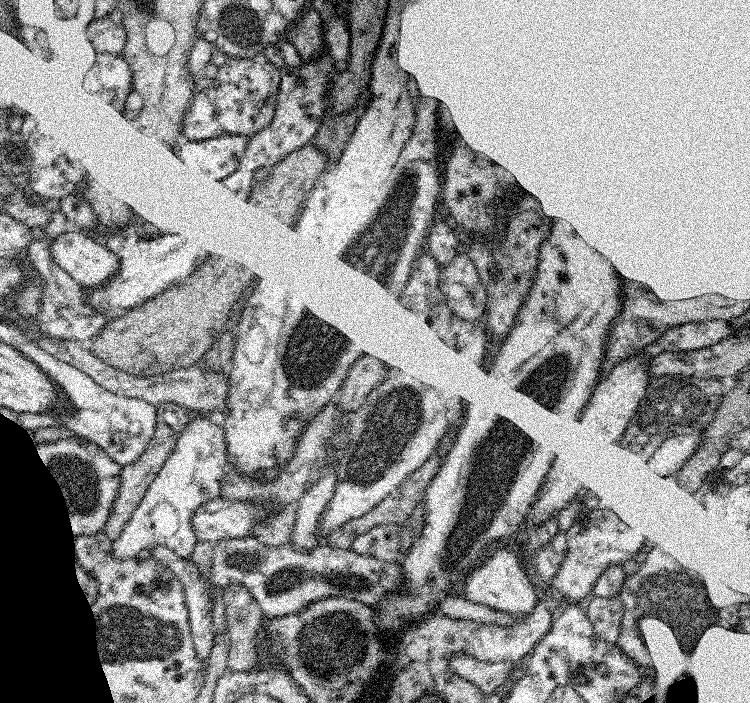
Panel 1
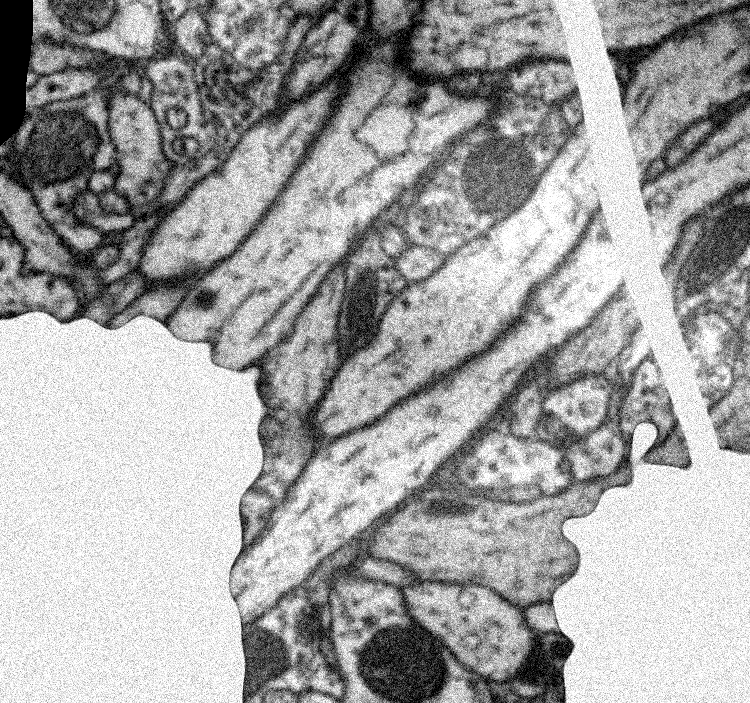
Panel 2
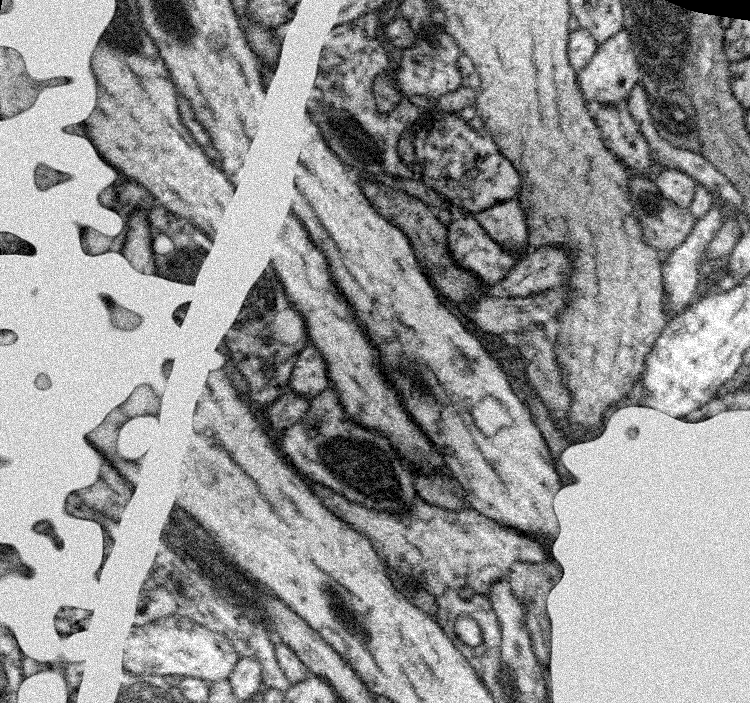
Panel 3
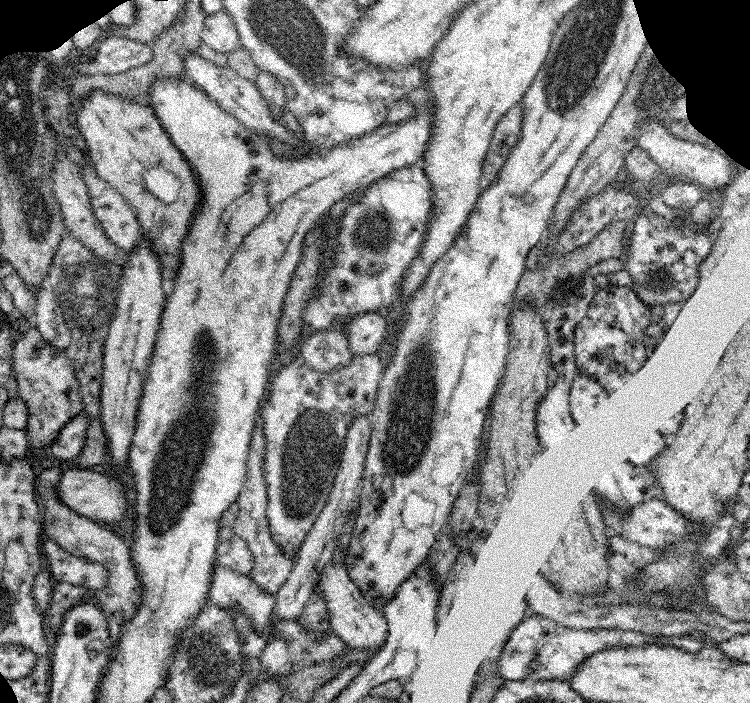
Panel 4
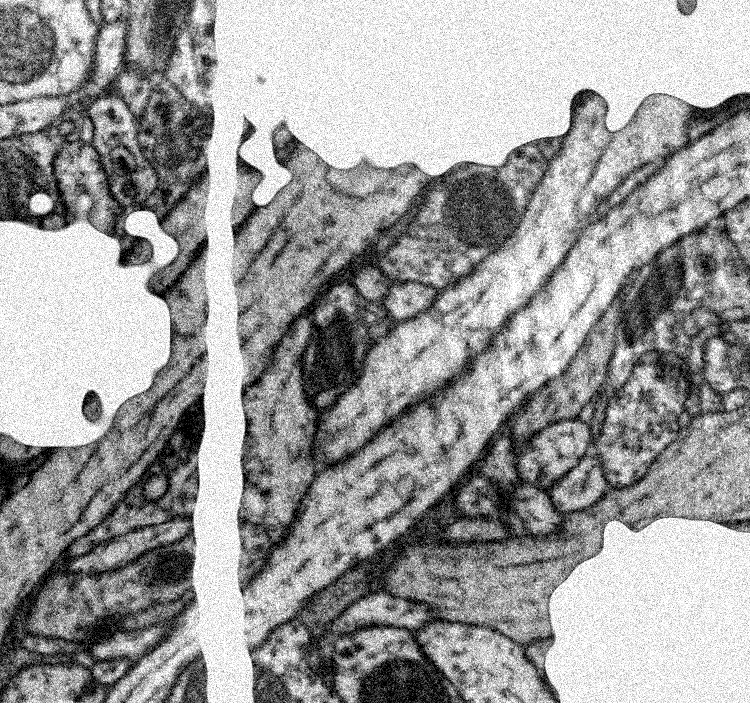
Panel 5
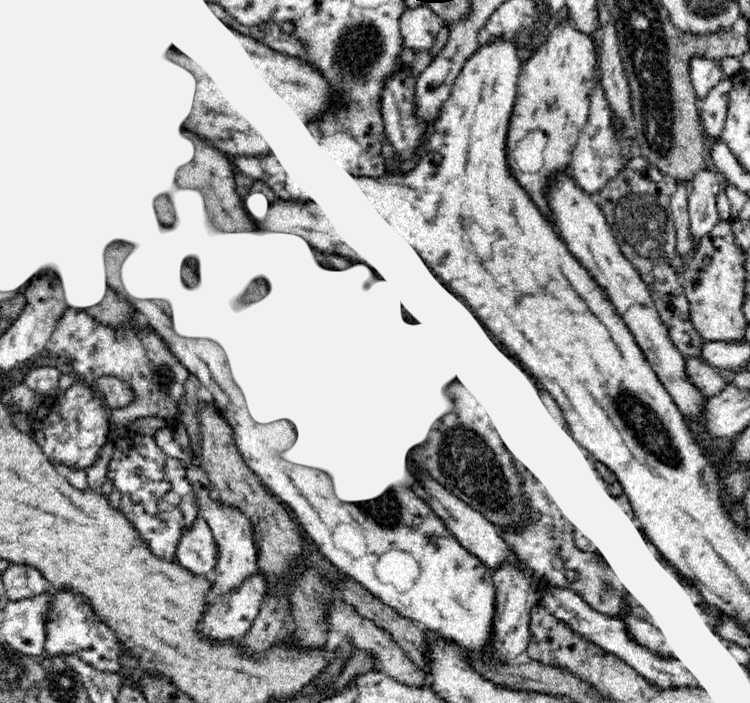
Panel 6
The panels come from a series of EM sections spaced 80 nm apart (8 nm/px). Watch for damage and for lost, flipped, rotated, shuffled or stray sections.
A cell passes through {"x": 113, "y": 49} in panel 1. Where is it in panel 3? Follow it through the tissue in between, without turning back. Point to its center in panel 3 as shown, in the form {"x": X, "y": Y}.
{"x": 582, "y": 46}

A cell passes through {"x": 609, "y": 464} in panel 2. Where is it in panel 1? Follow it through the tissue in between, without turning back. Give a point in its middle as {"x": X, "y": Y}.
{"x": 208, "y": 160}

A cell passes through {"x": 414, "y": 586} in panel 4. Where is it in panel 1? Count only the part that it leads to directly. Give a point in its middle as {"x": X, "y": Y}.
{"x": 191, "y": 475}

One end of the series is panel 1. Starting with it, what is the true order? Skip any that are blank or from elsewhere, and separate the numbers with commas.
1, 4, 6, 3, 5, 2

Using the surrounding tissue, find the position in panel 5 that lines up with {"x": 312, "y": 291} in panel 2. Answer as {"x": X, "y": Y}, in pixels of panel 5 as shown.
{"x": 279, "y": 333}

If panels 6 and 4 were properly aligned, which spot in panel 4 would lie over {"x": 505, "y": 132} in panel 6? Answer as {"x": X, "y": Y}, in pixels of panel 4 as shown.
{"x": 181, "y": 156}

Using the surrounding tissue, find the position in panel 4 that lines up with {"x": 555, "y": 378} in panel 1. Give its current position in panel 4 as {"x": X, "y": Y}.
{"x": 200, "y": 343}

